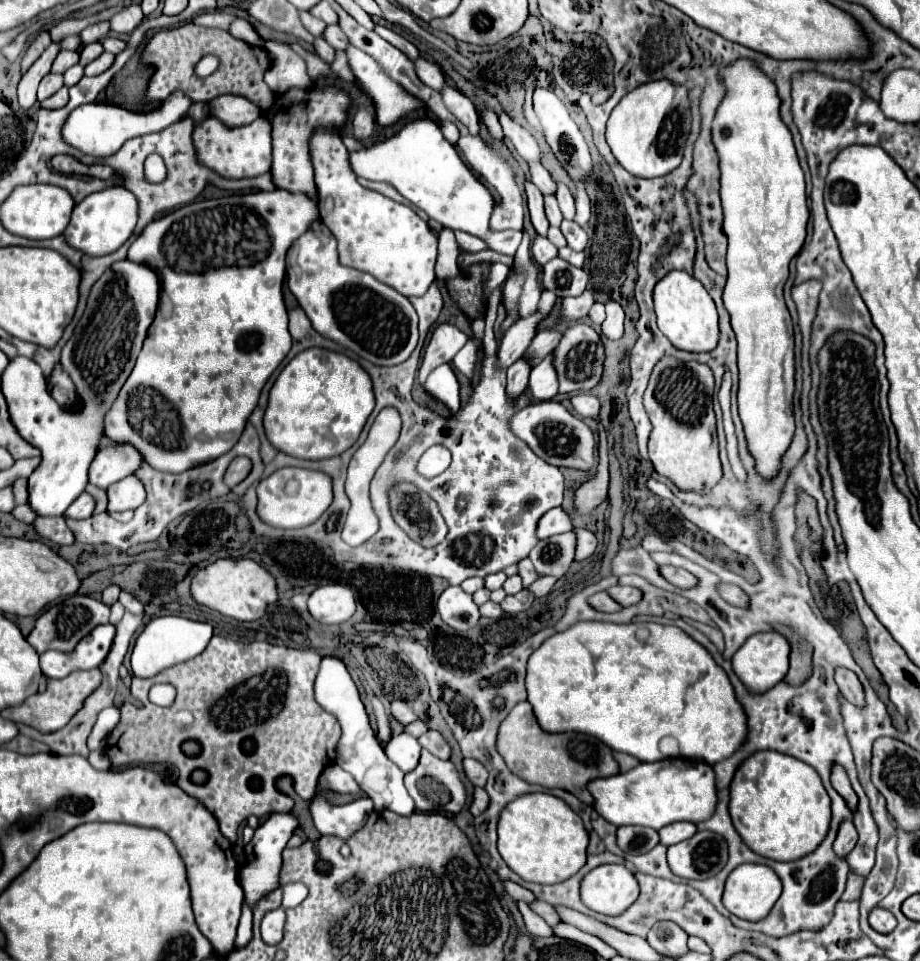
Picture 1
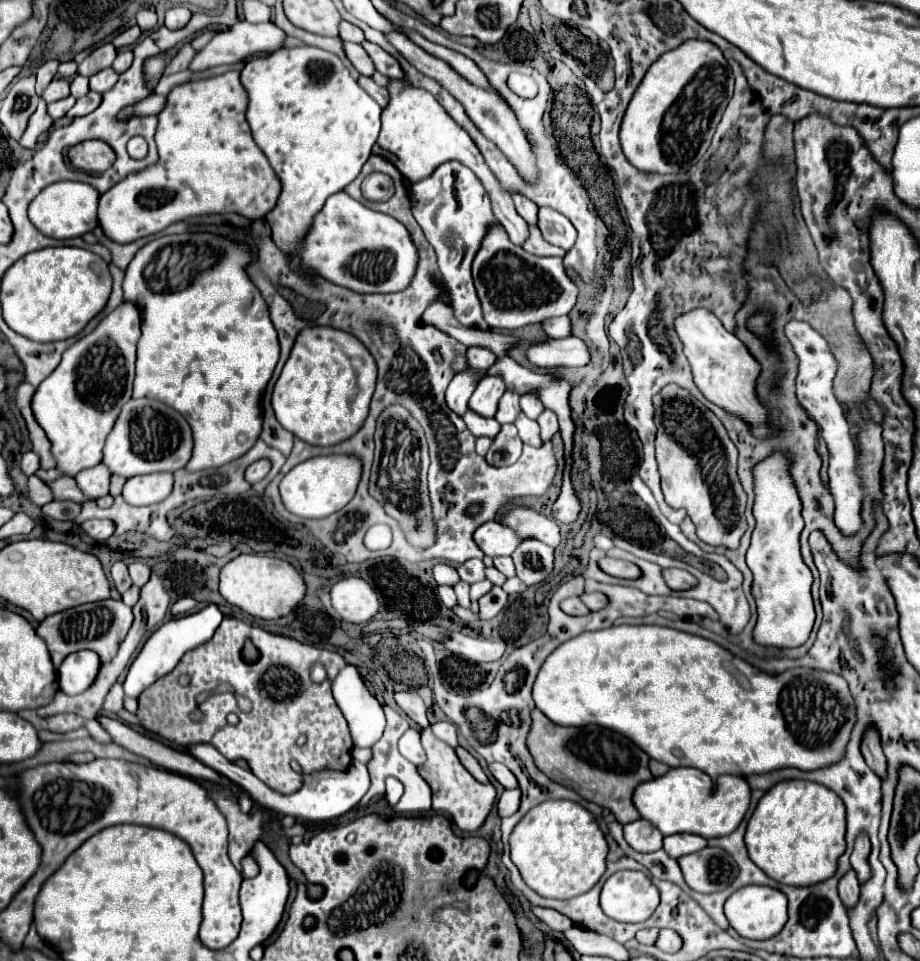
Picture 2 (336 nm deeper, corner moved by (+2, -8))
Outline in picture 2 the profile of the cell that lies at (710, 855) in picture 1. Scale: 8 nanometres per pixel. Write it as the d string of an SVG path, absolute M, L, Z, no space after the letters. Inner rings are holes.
M703 848L695 854L679 858L685 882L695 892L711 894L725 890L739 874L739 868L731 854L721 848Z

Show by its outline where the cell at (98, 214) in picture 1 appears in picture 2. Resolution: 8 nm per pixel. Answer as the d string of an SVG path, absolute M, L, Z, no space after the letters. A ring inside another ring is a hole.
M229 70L219 76L191 80L175 86L167 94L165 108L159 114L155 132L159 160L155 166L147 166L147 170L129 174L99 198L99 224L105 234L119 244L127 244L137 238L157 234L167 226L193 216L239 214L251 222L265 218L265 214L275 208L281 186L275 170L271 170L265 154L255 146L251 138L245 112L247 90L243 90L239 70Z

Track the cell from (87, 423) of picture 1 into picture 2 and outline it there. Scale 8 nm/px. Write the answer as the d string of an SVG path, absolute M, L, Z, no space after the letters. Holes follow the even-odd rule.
M125 302L105 316L93 332L65 350L61 366L36 388L31 403L34 416L53 444L51 450L57 458L57 468L67 476L75 476L103 458L105 438L133 392L135 344L141 336L139 326L141 314L137 306ZM99 348L103 354L97 352Z

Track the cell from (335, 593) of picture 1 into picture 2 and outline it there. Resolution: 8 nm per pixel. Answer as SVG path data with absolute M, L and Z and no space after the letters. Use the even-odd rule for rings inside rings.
M343 578L331 588L331 602L345 622L367 624L379 612L379 592L363 578Z

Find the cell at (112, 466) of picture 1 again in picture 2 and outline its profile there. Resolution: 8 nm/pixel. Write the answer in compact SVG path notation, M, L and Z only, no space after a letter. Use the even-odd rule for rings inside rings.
M133 398L123 406L123 412L107 436L103 464L107 464L113 474L125 478L153 472L175 472L189 462L191 450L191 428L177 410L171 410L159 400Z

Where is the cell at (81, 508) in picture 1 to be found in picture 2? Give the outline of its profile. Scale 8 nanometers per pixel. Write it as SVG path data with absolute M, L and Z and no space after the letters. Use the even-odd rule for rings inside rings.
M97 464L93 468L85 468L75 476L79 488L91 496L91 498L101 498L105 494L109 494L109 482L111 482L111 470L107 470L107 466Z

